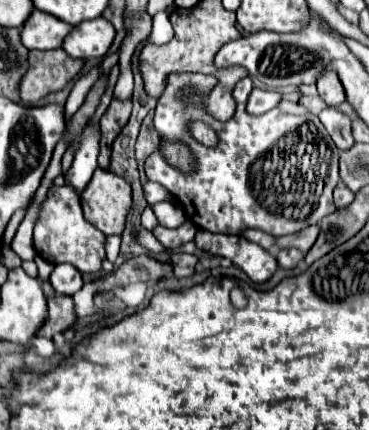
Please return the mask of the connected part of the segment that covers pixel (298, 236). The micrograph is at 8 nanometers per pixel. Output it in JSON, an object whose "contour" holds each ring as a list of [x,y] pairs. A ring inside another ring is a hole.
{"contour":[[[312,225],[312,227],[308,227],[308,229],[300,231],[300,233],[284,235],[284,237],[274,239],[274,247],[272,247],[272,251],[276,253],[276,251],[286,249],[286,247],[296,247],[296,249],[300,249],[302,253],[308,253],[308,251],[310,251],[310,247],[314,245],[316,237],[318,237],[318,227],[316,227],[316,225]]]}

